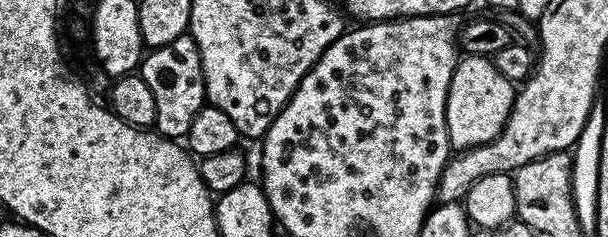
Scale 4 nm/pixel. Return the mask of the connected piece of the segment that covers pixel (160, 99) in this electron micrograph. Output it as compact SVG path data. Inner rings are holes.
M186 35L158 49L148 50L142 56L139 76L143 83L147 83L155 99L153 125L156 132L170 139L188 138L192 120L207 104L203 63L199 59L199 47L195 47L195 39Z

